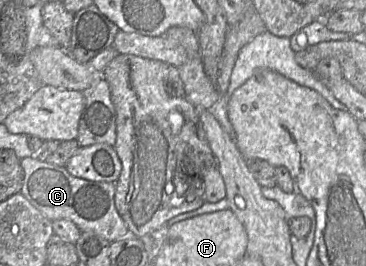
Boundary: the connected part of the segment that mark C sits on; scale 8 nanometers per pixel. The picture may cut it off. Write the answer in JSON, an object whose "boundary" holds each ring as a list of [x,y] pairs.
{"boundary":[[[34,156],[20,159],[20,164],[24,172],[21,194],[50,221],[70,220],[81,232],[92,231],[110,243],[129,234],[128,227],[115,206],[115,183],[75,177],[68,172],[65,166],[40,161]]]}

